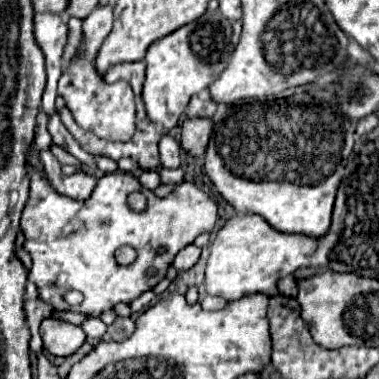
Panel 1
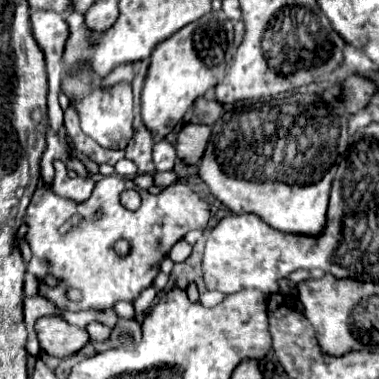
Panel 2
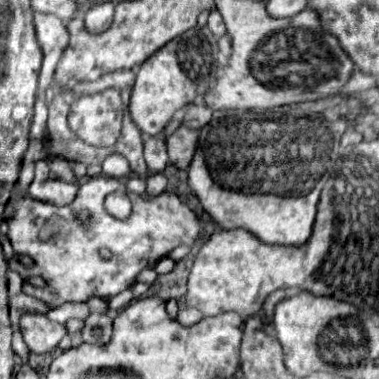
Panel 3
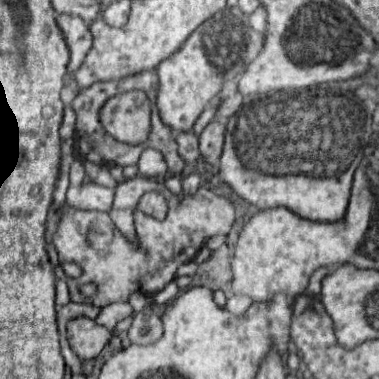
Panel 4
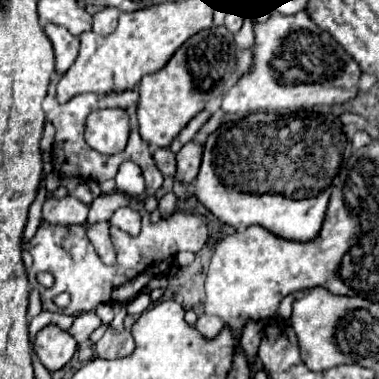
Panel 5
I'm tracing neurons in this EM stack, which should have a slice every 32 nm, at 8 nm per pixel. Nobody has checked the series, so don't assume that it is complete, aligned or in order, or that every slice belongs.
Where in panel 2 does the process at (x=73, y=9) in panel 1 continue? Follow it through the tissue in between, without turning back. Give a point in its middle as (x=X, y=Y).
(x=83, y=1)

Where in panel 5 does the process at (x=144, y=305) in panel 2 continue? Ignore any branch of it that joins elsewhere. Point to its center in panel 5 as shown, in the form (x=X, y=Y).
(x=141, y=304)

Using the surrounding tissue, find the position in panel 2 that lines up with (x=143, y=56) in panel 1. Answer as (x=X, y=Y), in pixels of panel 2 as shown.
(x=149, y=52)

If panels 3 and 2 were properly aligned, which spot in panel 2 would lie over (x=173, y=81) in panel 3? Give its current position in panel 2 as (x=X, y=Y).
(x=185, y=73)

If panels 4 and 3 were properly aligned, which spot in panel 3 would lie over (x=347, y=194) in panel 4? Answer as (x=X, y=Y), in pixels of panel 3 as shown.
(x=311, y=212)

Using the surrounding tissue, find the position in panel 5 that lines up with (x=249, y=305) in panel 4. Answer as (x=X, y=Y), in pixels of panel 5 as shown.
(x=219, y=324)

